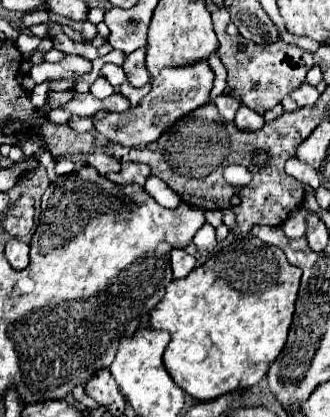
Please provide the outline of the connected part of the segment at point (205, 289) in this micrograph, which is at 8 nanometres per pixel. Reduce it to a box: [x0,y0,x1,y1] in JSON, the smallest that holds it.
[151,235,301,401]

